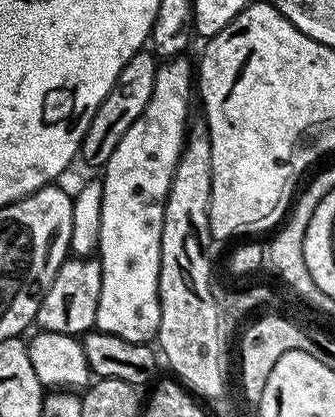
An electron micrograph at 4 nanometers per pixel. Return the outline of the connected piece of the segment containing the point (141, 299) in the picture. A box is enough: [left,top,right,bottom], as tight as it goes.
[95,57,196,343]

